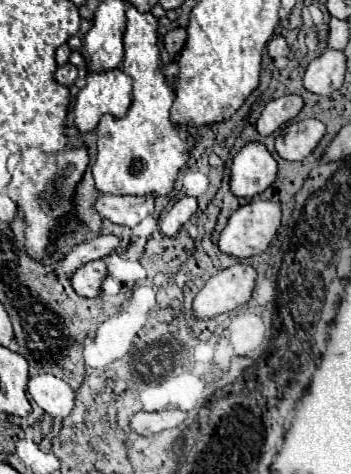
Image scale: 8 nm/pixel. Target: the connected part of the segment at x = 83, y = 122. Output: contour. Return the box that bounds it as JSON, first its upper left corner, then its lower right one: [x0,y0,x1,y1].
[74,70,132,132]

